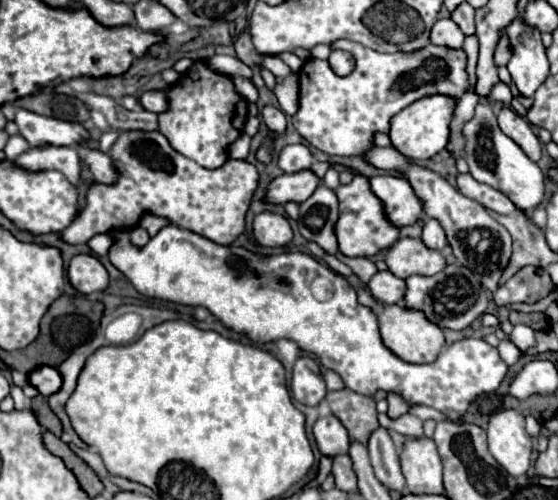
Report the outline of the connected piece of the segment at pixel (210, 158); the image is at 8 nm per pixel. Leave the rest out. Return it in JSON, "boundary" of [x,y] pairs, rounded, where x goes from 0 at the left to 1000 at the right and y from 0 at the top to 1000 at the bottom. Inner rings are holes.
{"boundary":[[[349,122],[346,134],[332,146],[332,154],[299,178],[299,190],[303,190],[303,218],[285,230],[285,262],[299,274],[299,282],[306,282],[306,294],[371,338],[396,334],[407,322],[403,306],[407,290],[432,270],[443,238],[443,202],[421,182],[414,158],[407,150],[378,142],[364,122]]]}

